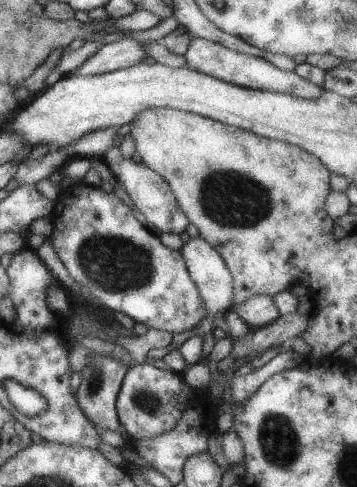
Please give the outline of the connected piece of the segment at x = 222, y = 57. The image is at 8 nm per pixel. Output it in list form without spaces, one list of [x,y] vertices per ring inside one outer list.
[[[191,38],[188,50],[183,55],[186,61],[186,68],[194,69],[231,85],[271,93],[287,94],[309,101],[318,99],[323,93],[321,86],[300,78],[295,70],[282,70],[262,57],[253,57],[206,39]]]

